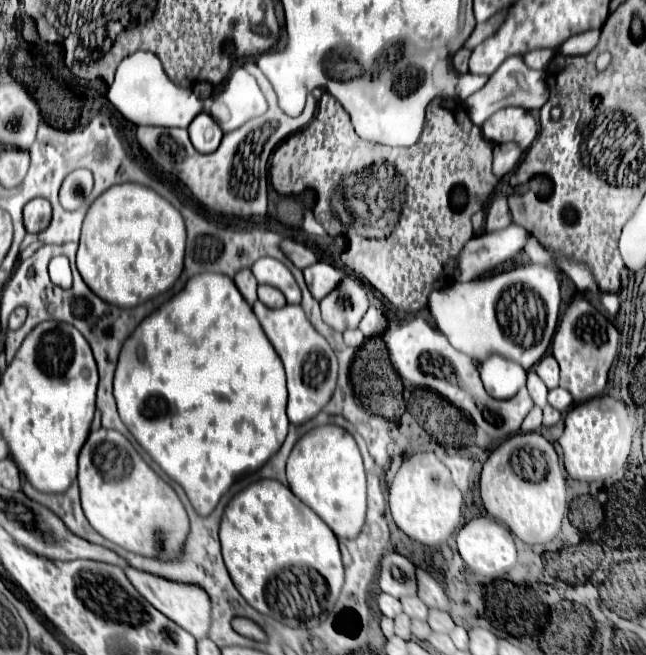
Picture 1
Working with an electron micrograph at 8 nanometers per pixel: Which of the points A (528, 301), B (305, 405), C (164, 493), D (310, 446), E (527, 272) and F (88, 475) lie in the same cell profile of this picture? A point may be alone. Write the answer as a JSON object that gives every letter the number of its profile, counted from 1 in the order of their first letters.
{"A":1,"B":2,"C":3,"D":4,"E":1,"F":3}

